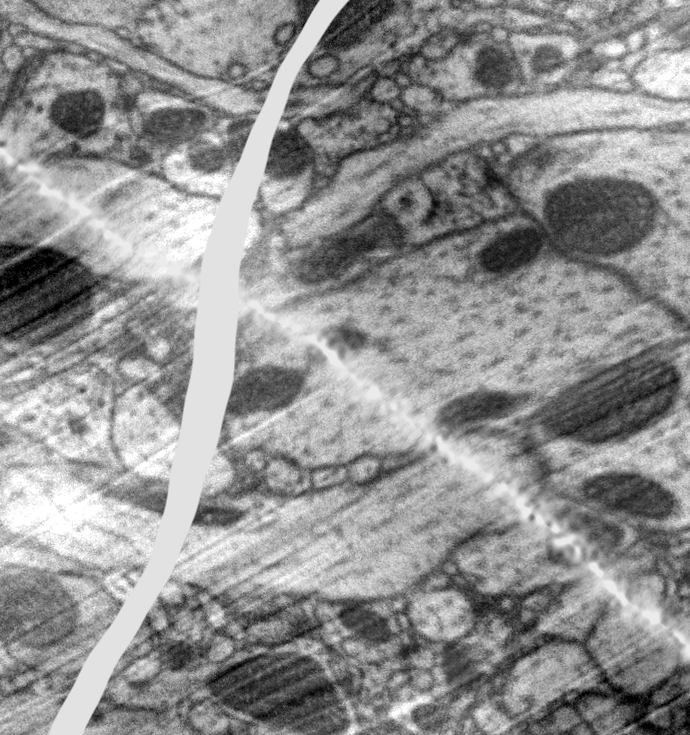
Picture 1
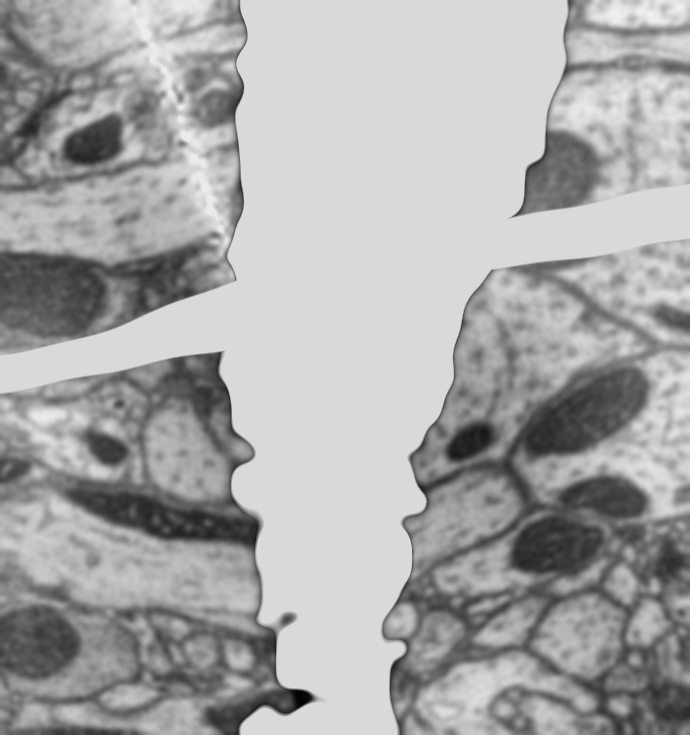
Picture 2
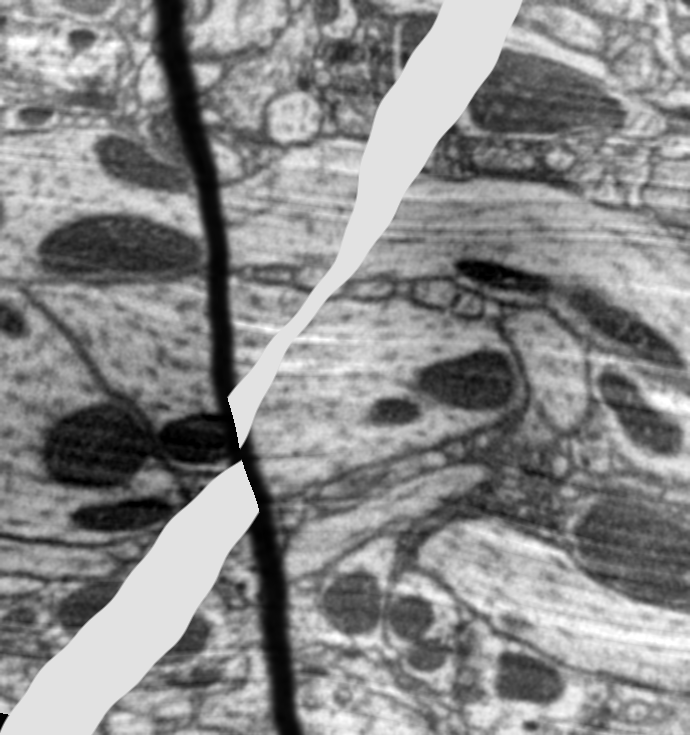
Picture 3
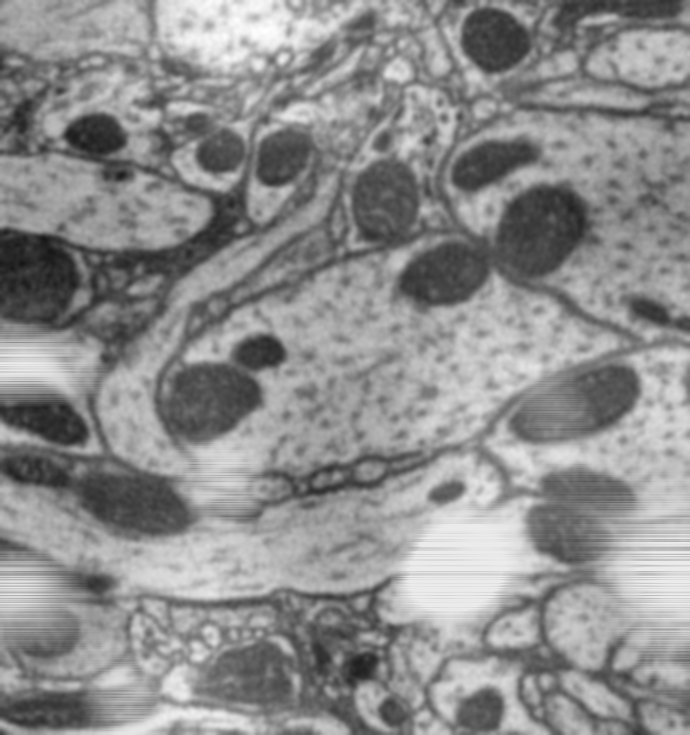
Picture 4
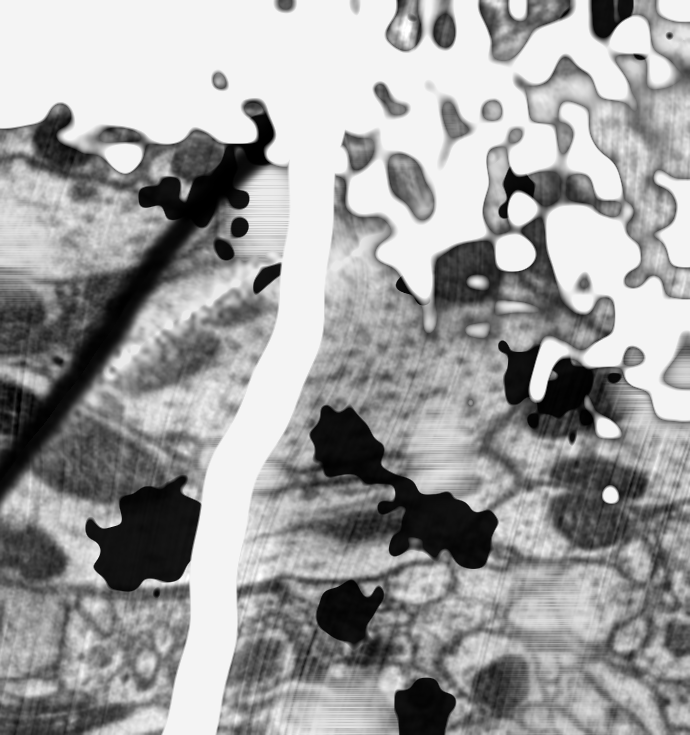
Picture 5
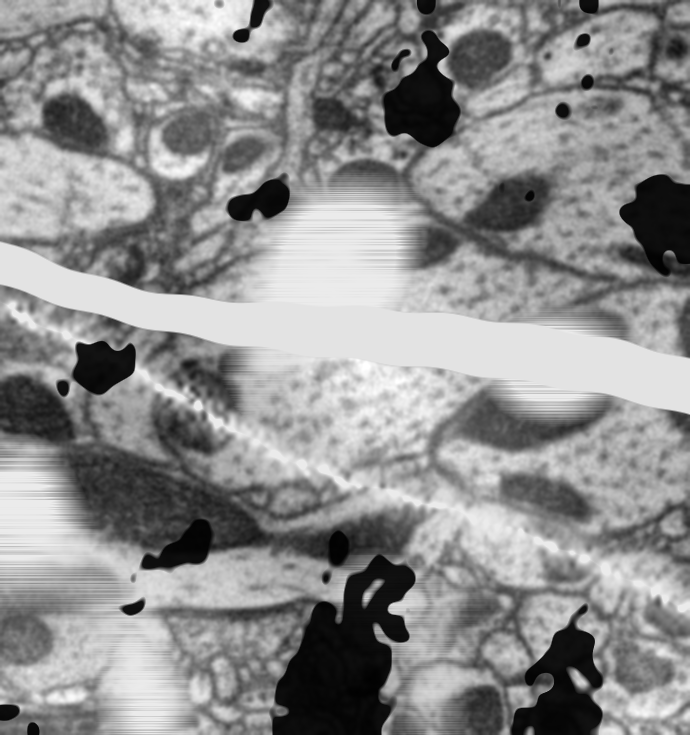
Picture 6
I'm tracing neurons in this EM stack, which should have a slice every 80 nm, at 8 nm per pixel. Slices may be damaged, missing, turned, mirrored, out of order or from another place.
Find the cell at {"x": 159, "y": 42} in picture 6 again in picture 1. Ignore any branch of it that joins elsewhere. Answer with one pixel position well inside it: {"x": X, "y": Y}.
{"x": 368, "y": 10}

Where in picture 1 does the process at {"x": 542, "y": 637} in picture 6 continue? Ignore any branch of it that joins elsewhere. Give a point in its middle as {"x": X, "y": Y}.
{"x": 636, "y": 644}

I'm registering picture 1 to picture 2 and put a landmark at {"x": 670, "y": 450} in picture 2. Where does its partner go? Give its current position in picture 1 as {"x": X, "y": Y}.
{"x": 688, "y": 450}

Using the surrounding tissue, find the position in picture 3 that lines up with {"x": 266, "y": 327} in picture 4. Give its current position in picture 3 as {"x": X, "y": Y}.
{"x": 408, "y": 431}

